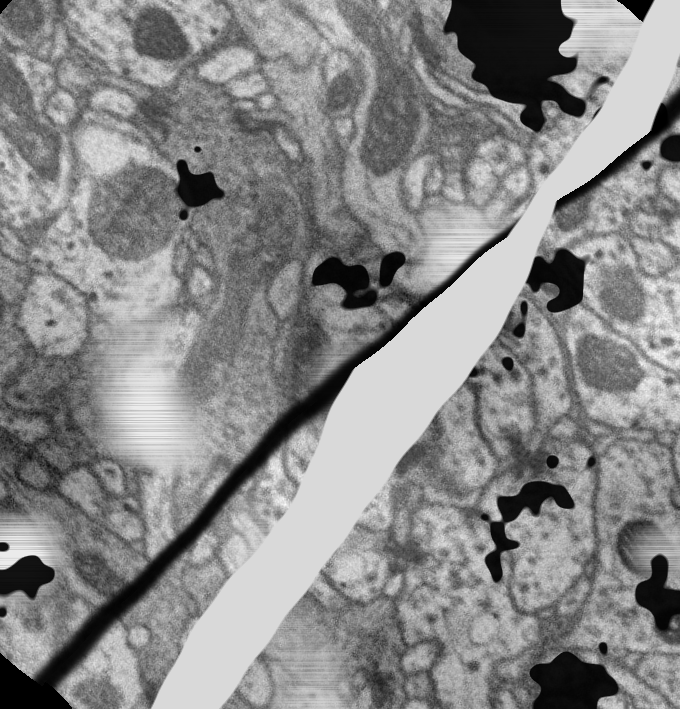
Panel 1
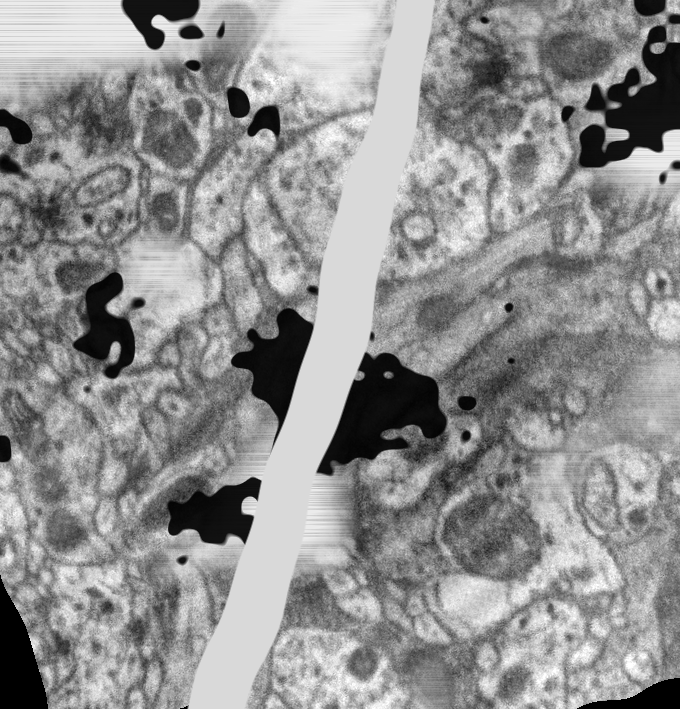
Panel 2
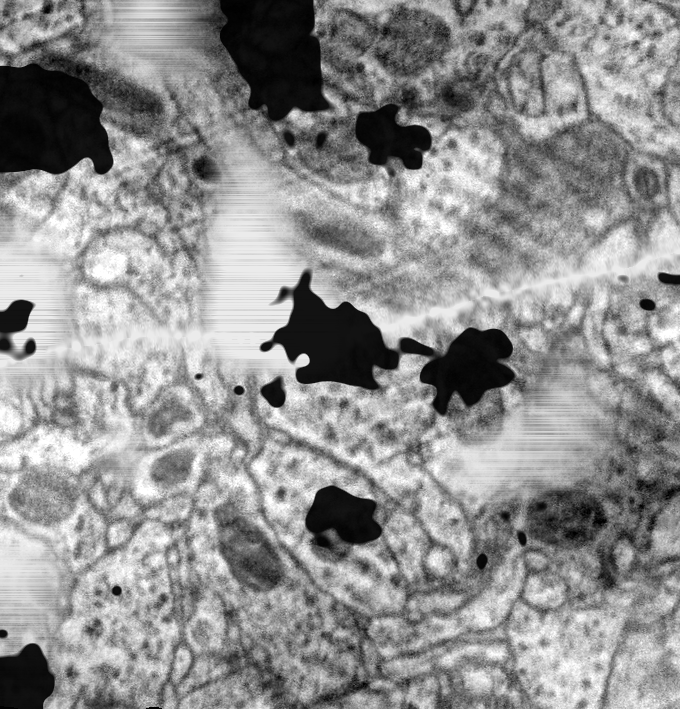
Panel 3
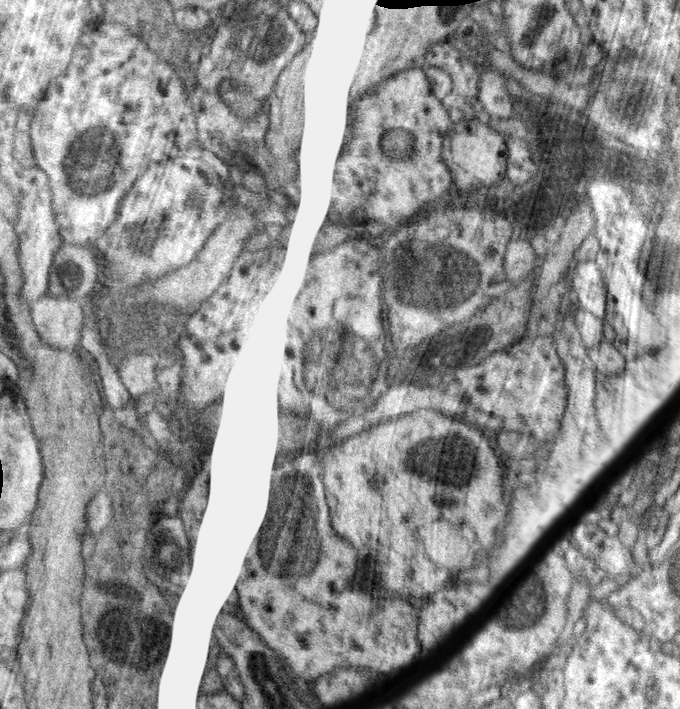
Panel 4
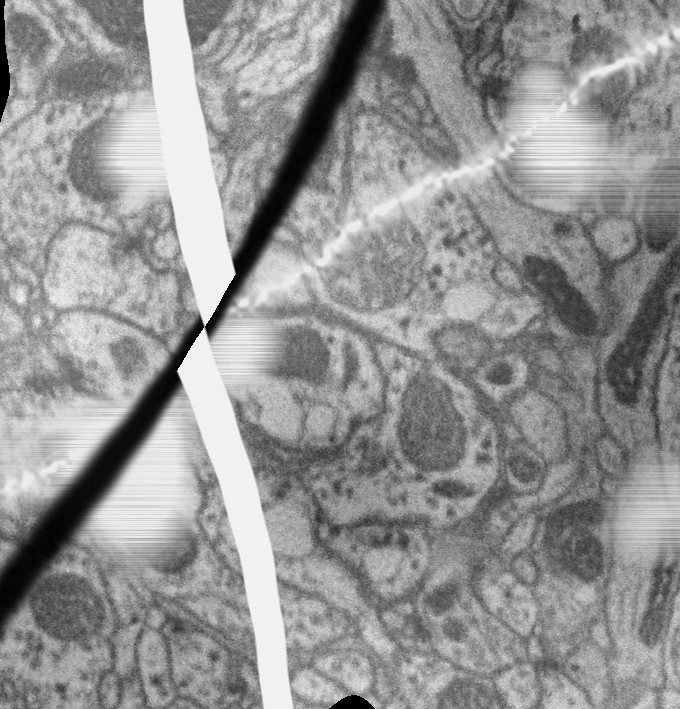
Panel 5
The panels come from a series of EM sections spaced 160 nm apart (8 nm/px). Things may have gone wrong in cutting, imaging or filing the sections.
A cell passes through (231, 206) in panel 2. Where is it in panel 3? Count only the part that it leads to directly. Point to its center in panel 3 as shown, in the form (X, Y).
(199, 355)

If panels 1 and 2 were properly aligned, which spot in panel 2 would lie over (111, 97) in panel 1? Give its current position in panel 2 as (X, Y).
(434, 630)

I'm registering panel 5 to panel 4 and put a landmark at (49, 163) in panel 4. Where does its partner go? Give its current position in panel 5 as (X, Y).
(624, 91)

